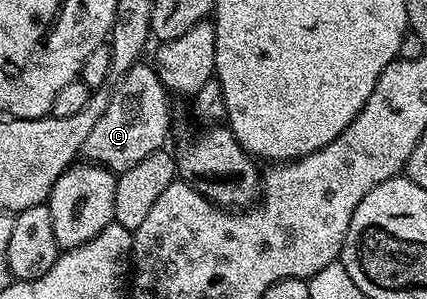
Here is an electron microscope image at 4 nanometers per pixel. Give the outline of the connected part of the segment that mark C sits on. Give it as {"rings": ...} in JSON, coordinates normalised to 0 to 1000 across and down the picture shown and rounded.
{"rings":[[[323,207],[307,221],[307,234],[295,241],[262,284],[251,341],[251,368],[232,408],[222,408],[213,448],[204,448],[204,475],[194,498],[194,522],[206,545],[232,548],[241,562],[253,562],[267,582],[293,575],[316,542],[335,542],[344,515],[363,515],[389,492],[386,465],[396,455],[396,334],[398,311],[386,304],[382,274],[368,254],[368,231],[349,207]]]}

